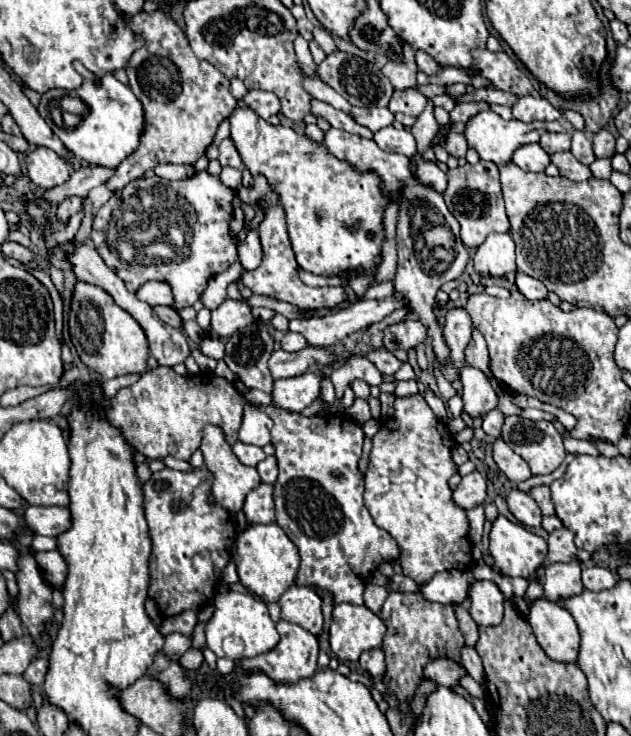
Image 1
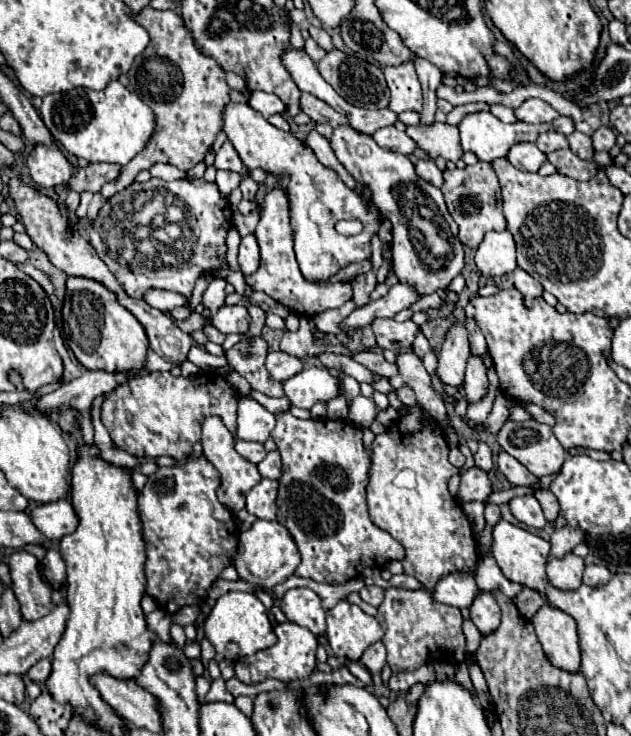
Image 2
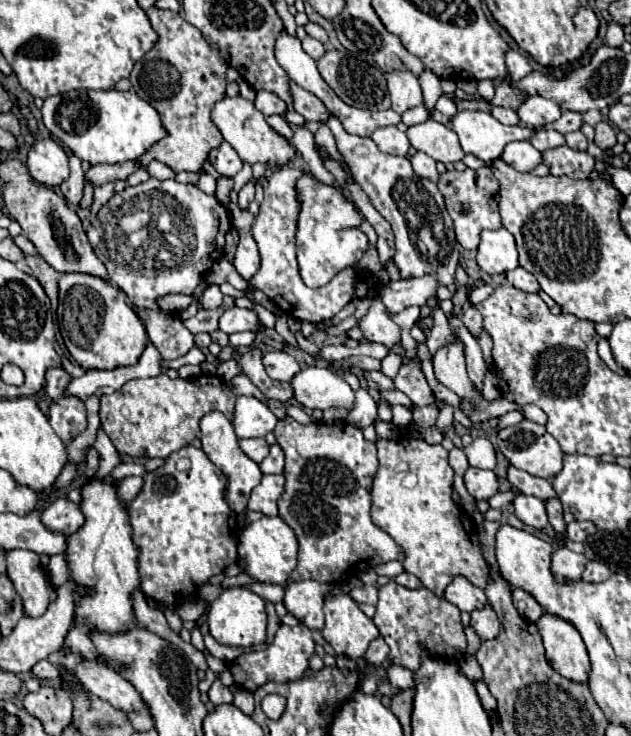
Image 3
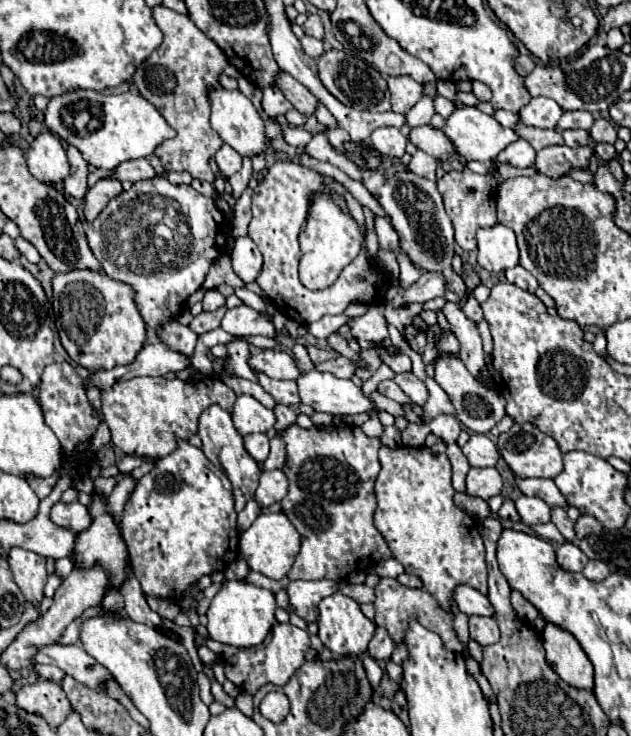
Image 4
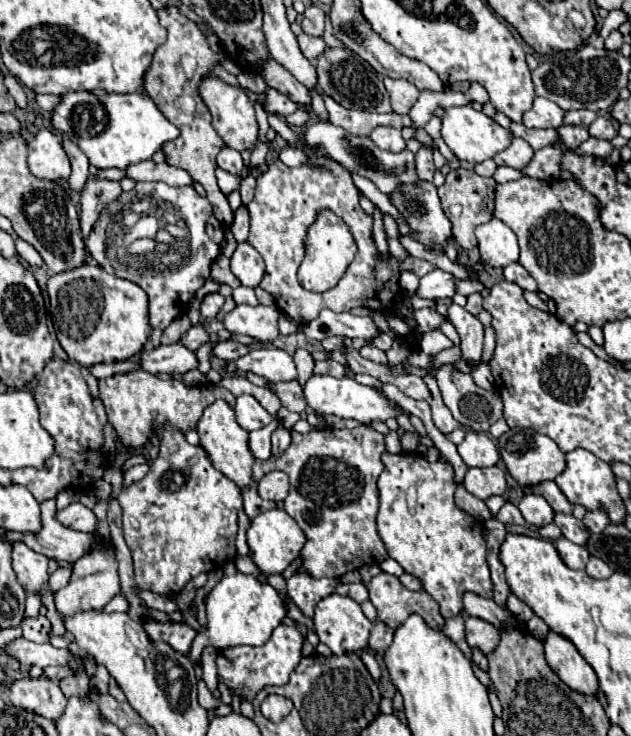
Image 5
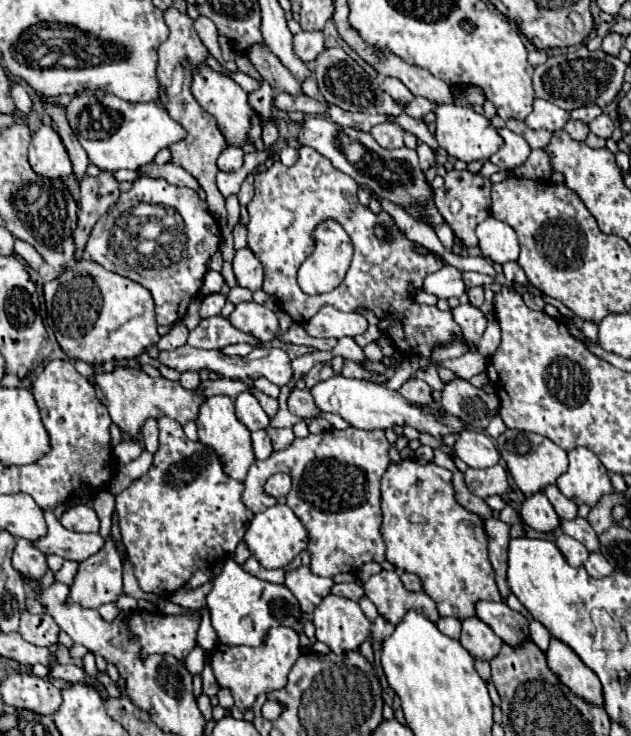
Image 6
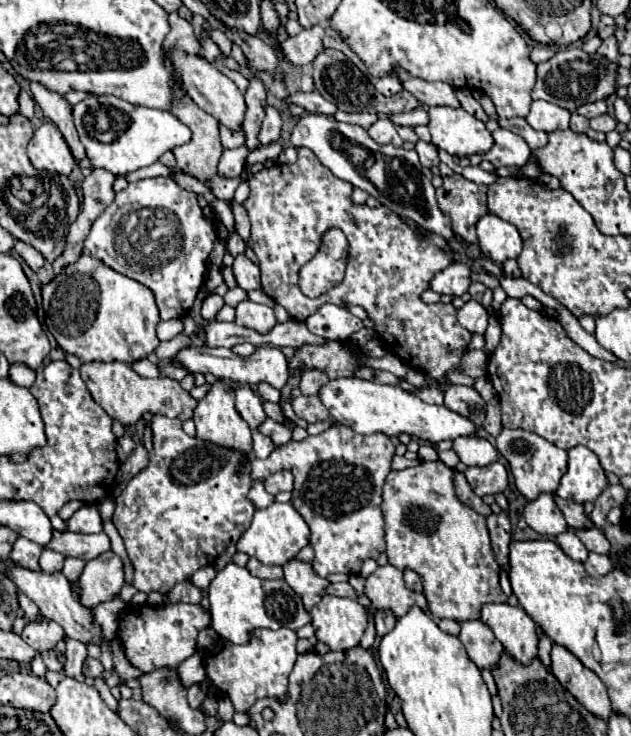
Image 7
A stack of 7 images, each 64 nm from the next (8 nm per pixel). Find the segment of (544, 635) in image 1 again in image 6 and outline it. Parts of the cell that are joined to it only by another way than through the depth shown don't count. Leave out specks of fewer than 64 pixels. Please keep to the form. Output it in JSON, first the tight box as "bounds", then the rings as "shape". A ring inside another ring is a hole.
{"bounds":[546,638,602,706],"shape":[[[550,638],[550,646],[546,650],[548,668],[580,698],[584,698],[590,704],[602,706],[602,684],[598,676],[564,644],[562,640]]]}

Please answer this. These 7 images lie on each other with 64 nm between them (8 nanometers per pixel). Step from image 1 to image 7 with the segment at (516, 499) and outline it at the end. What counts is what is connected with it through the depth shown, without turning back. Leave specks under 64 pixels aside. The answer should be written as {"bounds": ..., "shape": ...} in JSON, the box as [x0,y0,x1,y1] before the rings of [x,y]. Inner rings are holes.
{"bounds":[524,494,568,536],"shape":[[[540,494],[524,506],[526,524],[544,536],[558,536],[568,528],[562,512],[558,510],[552,494]]]}

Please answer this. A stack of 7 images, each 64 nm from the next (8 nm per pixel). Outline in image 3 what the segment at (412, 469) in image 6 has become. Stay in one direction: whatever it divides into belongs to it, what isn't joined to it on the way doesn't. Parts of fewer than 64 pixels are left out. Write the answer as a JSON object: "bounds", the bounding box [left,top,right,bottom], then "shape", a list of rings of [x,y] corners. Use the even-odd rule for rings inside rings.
{"bounds":[372,432,486,596],"shape":[[[398,432],[396,438],[384,440],[378,438],[376,442],[378,450],[378,470],[374,474],[372,482],[372,522],[388,532],[406,552],[404,558],[404,570],[414,574],[430,592],[436,596],[444,594],[446,584],[454,576],[466,576],[472,584],[478,588],[484,588],[486,582],[486,560],[480,550],[480,540],[476,534],[476,526],[472,520],[468,520],[464,508],[460,508],[452,500],[452,480],[454,470],[448,464],[448,452],[442,448],[442,444],[428,444],[422,438],[414,438],[410,434]]]}

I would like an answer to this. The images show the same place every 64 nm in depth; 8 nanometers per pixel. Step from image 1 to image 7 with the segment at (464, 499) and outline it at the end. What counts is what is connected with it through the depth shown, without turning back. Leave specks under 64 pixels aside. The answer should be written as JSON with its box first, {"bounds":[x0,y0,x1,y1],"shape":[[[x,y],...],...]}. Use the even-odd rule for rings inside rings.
{"bounds":[468,462,508,498],"shape":[[[494,462],[484,468],[468,468],[468,484],[480,498],[486,494],[498,494],[508,488],[508,470],[504,464]]]}

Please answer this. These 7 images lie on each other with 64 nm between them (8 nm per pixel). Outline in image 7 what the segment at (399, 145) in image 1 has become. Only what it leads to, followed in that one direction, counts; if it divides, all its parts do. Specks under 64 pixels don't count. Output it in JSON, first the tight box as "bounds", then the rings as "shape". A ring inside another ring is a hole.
{"bounds":[368,120,402,148],"shape":[[[378,120],[376,124],[370,126],[368,134],[378,142],[378,144],[392,144],[396,148],[402,146],[402,138],[398,136],[394,124],[390,120]]]}

